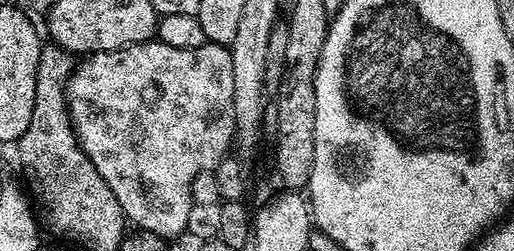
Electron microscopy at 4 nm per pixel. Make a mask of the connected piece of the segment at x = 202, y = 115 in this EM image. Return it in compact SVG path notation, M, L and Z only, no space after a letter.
M159 41L150 43L139 43L123 47L117 51L97 51L85 58L84 63L73 70L68 78L68 112L72 118L72 125L76 129L76 137L80 140L80 147L90 157L94 169L110 185L114 197L118 197L118 205L122 205L122 213L129 224L137 223L135 226L142 231L148 231L151 235L160 235L164 231L172 231L176 222L181 222L182 207L180 211L180 190L184 193L191 192L194 177L203 171L215 169L220 160L225 158L224 151L233 142L228 135L228 105L234 97L234 65L232 64L231 50L222 43L205 42L198 49L174 49L174 45L166 45Z

